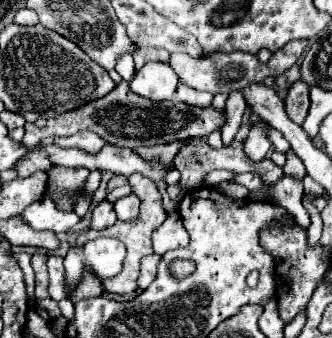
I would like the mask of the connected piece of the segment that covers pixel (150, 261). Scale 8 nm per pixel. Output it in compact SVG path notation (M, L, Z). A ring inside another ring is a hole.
M149 254L145 258L141 258L141 272L139 272L139 288L145 290L157 276L157 264L159 264L159 256L157 254Z

